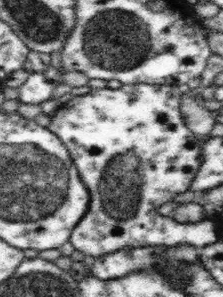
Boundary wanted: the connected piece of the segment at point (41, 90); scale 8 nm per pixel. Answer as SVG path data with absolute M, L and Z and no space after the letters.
M52 68L46 73L30 72L30 77L24 85L17 88L18 99L23 103L34 103L35 105L52 98L53 89L60 85L63 78L61 72Z

